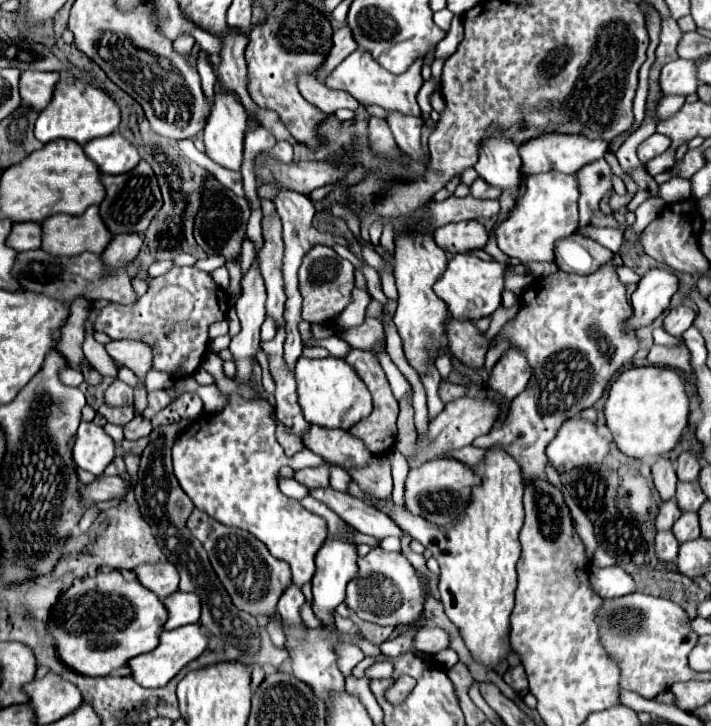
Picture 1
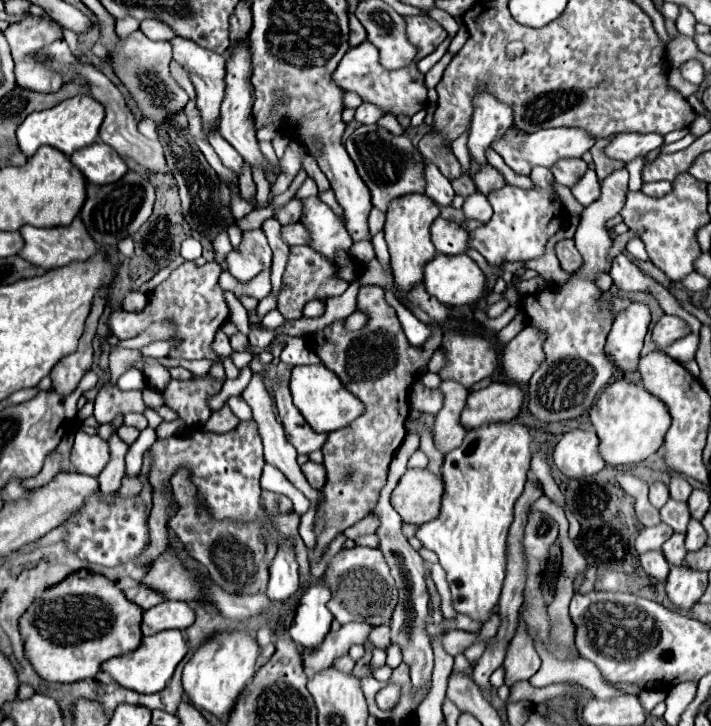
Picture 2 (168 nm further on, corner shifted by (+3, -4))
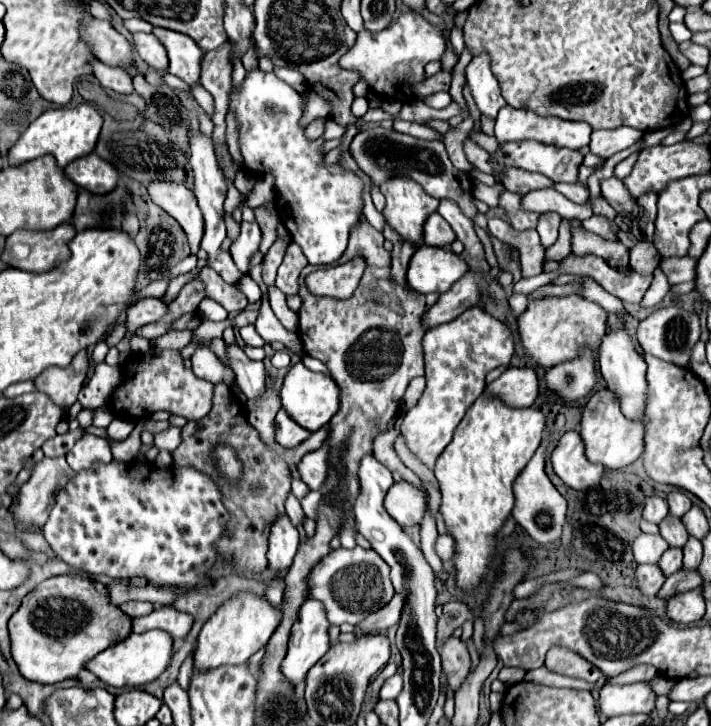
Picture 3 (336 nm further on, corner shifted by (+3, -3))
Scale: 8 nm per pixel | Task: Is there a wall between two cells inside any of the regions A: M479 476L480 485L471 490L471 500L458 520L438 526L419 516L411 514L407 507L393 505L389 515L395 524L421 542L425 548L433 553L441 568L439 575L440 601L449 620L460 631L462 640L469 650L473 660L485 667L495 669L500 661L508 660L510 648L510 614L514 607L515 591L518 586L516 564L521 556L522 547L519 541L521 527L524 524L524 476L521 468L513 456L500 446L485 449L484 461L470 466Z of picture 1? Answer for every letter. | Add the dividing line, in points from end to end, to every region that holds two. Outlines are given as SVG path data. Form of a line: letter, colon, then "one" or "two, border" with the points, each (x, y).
A: one

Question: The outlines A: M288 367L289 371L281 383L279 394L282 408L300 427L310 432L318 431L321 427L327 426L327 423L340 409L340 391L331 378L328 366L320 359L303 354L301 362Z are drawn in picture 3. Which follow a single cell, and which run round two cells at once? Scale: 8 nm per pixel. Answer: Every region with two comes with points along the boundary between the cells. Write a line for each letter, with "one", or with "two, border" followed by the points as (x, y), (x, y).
A: two, border (301, 362), (311, 370), (323, 372), (330, 377)

